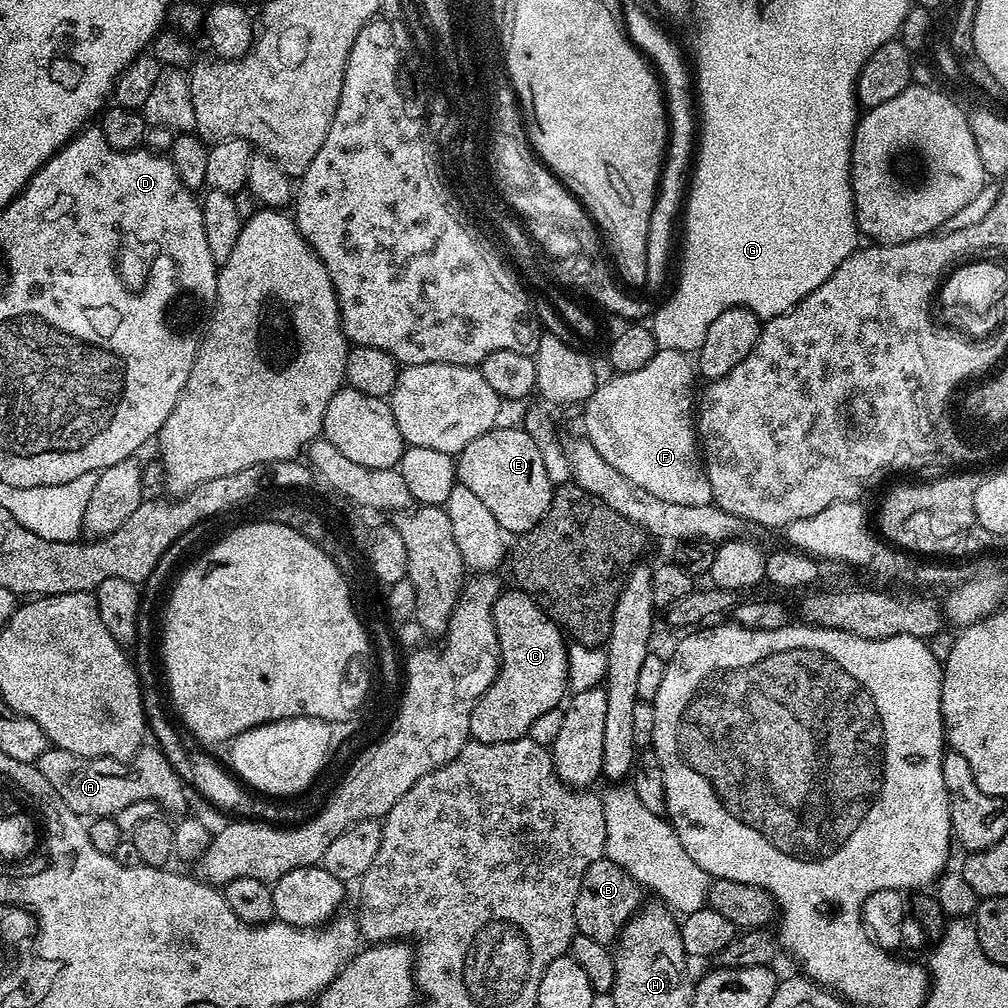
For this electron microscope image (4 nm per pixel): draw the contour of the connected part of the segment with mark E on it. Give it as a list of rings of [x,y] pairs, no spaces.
[[[497,426],[486,434],[478,434],[478,438],[455,457],[455,462],[458,483],[489,508],[505,533],[523,534],[534,530],[534,526],[542,522],[546,510],[550,510],[554,485],[546,474],[538,441],[523,427]]]

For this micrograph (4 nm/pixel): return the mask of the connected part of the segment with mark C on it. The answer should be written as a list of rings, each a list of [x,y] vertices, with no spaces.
[[[501,591],[492,611],[500,647],[500,669],[470,714],[468,735],[478,744],[525,739],[535,720],[546,710],[561,707],[564,692],[569,691],[565,633],[525,592],[511,591]]]

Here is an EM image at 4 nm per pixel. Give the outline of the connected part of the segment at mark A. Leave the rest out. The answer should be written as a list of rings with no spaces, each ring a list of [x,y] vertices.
[[[50,746],[34,763],[42,778],[50,782],[58,798],[62,798],[62,802],[82,818],[113,817],[118,810],[142,799],[152,800],[165,813],[184,814],[189,811],[188,796],[184,793],[185,782],[171,768],[170,762],[156,746],[141,748],[130,760],[114,758],[85,760],[83,756],[75,756],[61,748]]]

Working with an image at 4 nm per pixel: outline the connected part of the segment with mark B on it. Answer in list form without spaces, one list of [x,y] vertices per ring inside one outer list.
[[[607,858],[590,862],[590,866],[586,866],[586,874],[582,874],[582,886],[578,886],[578,902],[574,902],[577,933],[586,938],[594,938],[594,942],[611,945],[619,937],[628,919],[642,906],[640,895],[640,883],[626,874],[622,866]]]

